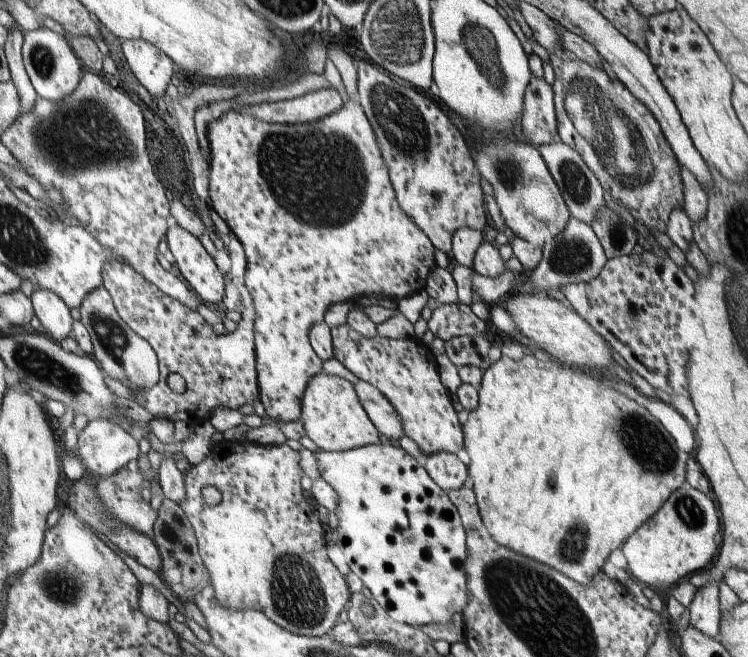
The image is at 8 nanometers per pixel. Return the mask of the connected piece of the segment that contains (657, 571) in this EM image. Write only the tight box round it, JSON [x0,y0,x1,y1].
[621,482,720,590]

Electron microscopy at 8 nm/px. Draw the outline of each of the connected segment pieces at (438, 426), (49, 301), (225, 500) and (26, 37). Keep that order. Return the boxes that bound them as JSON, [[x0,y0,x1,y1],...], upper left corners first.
[[331,323,464,454],[31,288,72,344],[181,440,350,637],[21,26,82,102]]

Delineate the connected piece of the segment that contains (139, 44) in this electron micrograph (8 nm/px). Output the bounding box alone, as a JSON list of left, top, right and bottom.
[122,39,175,98]

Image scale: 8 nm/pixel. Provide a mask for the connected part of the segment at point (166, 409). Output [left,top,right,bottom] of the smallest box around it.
[103,231,260,429]

